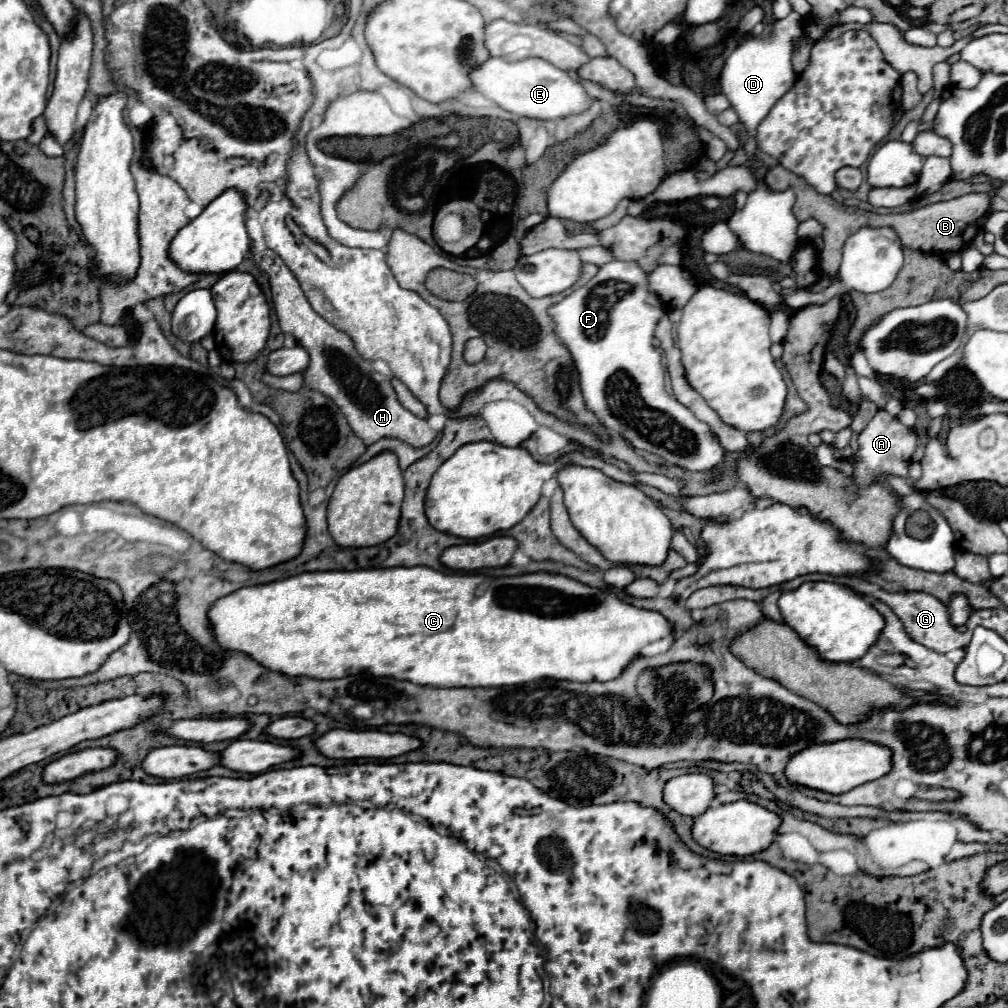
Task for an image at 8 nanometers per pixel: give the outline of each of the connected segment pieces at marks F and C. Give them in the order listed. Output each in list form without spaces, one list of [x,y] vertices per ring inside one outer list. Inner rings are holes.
[[[613,260],[599,266],[597,274],[581,288],[549,308],[559,342],[569,350],[585,398],[599,422],[637,450],[653,452],[665,462],[687,470],[711,470],[723,460],[725,450],[689,408],[665,392],[665,370],[653,346],[653,330],[665,314],[663,306],[647,304],[645,272],[637,262]],[[613,296],[613,306],[607,298]]]
[[[427,566],[301,572],[285,580],[245,586],[215,600],[207,620],[221,648],[243,652],[267,670],[291,678],[345,678],[369,672],[435,688],[515,686],[539,678],[607,682],[639,656],[643,644],[671,636],[671,626],[659,612],[629,606],[609,588],[591,588],[543,572],[489,578],[443,574]]]

